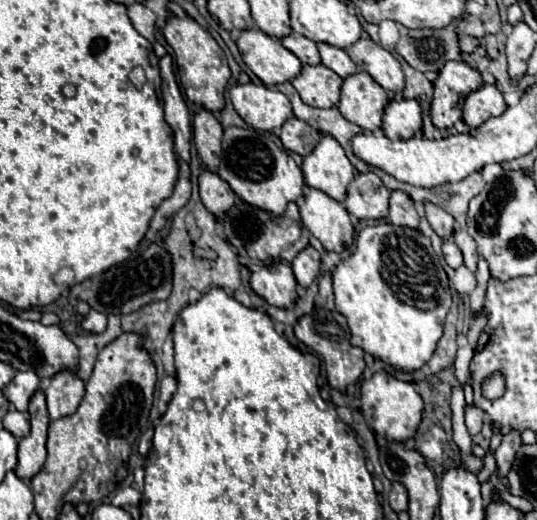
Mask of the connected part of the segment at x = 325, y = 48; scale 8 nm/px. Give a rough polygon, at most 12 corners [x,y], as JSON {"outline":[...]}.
{"outline":[[320,42],[322,64],[340,78],[358,70],[342,48]]}

